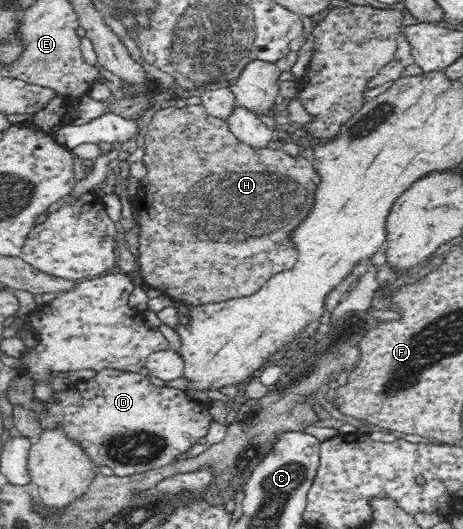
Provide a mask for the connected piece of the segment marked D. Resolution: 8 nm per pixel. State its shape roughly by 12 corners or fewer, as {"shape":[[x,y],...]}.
{"shape":[[127,369],[40,400],[95,469],[175,462],[213,422],[209,404]]}

